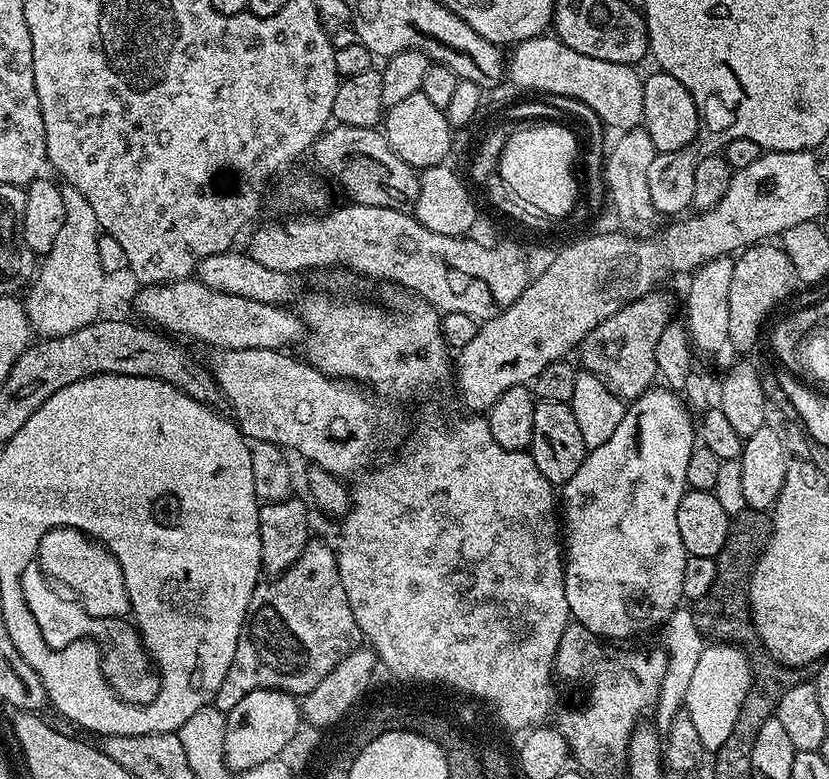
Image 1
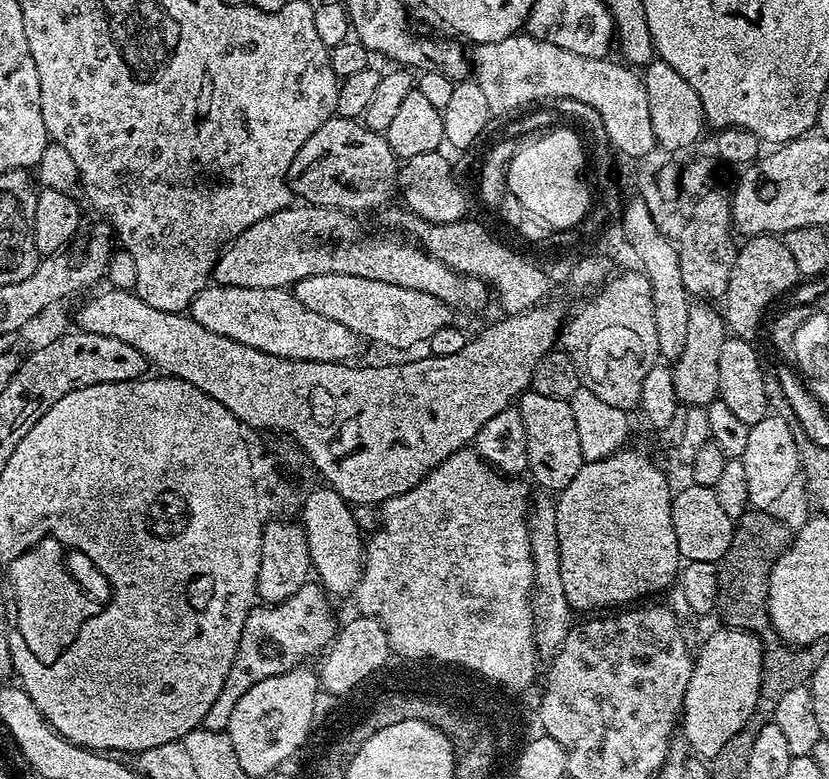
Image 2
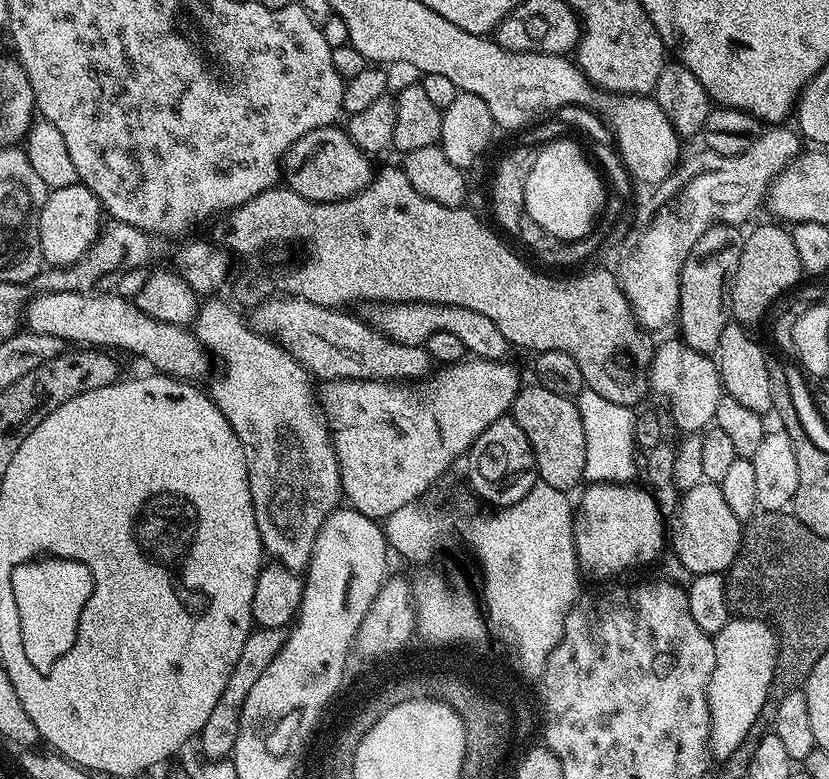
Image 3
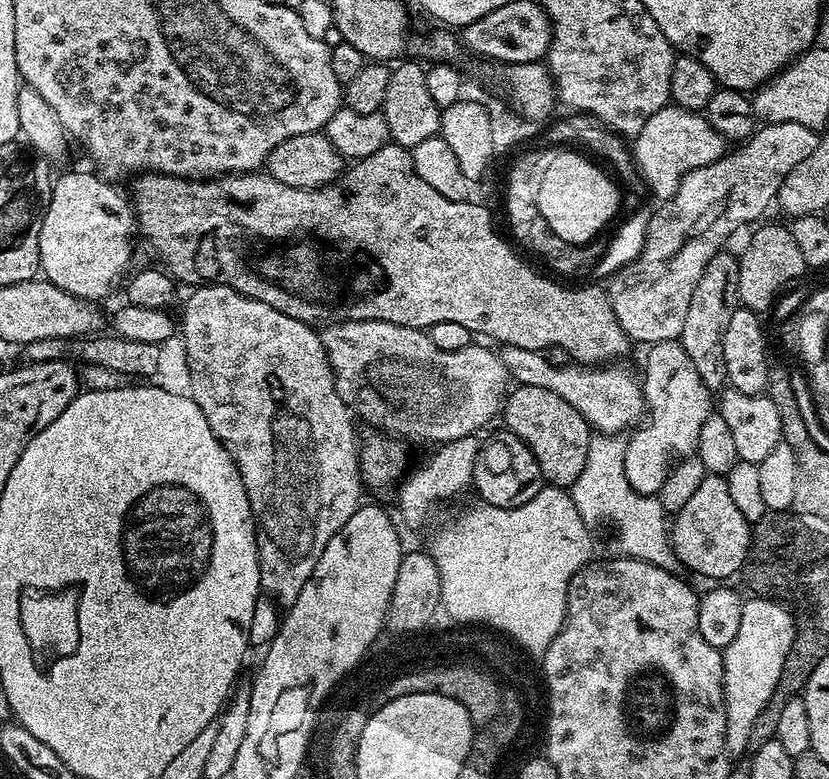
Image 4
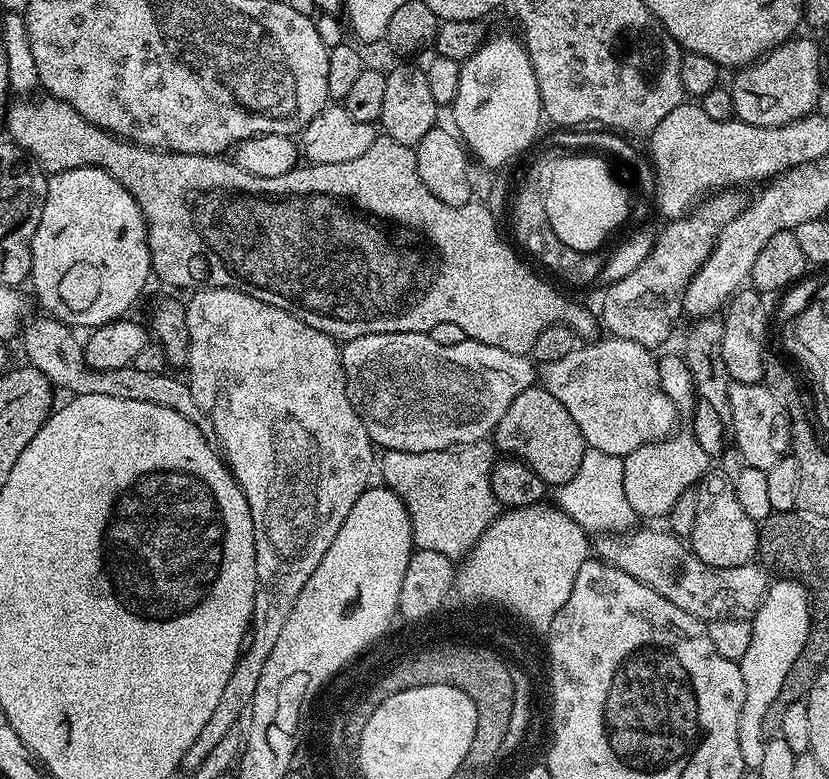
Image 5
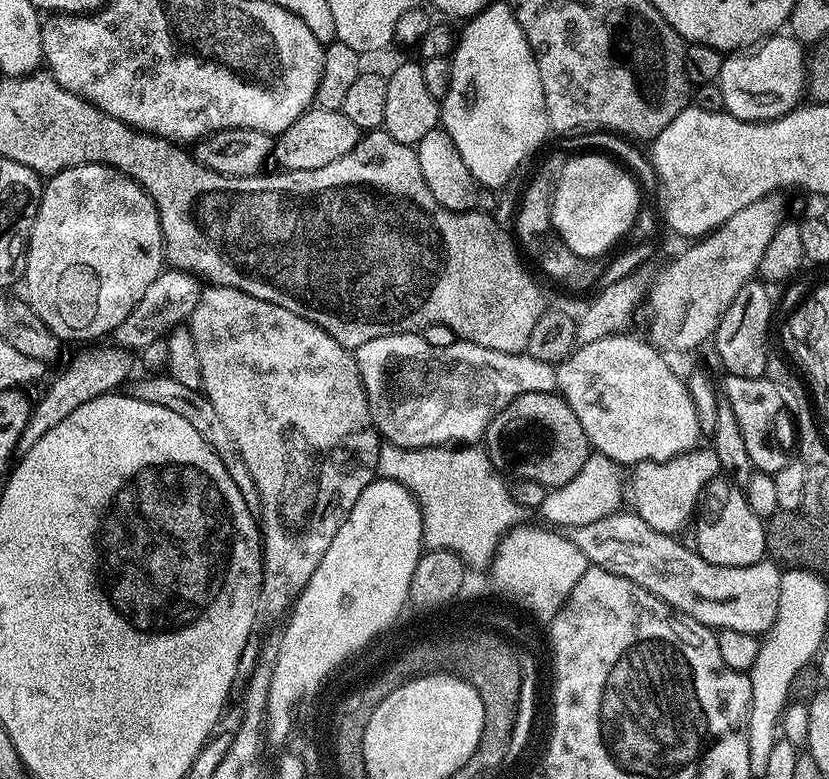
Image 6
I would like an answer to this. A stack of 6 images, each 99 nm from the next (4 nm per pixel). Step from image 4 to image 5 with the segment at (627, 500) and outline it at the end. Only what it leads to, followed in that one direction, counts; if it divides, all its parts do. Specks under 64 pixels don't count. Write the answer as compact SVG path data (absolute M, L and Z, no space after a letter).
M588 448L582 458L582 466L578 466L578 474L569 484L559 485L555 503L574 520L588 534L623 534L635 529L638 524L638 517L635 510L626 502L626 490L622 486L622 470L624 461L614 454L602 454L602 450Z

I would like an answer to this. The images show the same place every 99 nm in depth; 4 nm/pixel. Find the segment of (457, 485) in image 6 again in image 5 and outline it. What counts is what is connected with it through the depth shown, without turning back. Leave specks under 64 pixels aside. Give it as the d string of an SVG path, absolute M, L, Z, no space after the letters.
M487 439L446 450L385 451L383 455L378 460L378 476L384 479L383 487L398 494L406 506L413 545L446 554L453 562L463 561L498 515L492 489L492 465L498 459L495 443Z

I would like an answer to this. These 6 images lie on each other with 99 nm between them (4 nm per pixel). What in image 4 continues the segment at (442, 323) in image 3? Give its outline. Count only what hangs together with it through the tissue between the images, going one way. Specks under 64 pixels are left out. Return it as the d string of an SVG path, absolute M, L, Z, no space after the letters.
M509 344L499 345L498 355L502 366L508 368L509 377L517 385L542 386L542 390L554 390L554 394L558 394L558 398L566 398L566 402L570 402L570 406L574 406L574 410L578 410L578 414L582 414L582 418L586 418L588 425L597 433L627 433L641 423L640 415L645 415L641 377L637 373L635 376L628 368L589 366L575 362L552 364L544 352L522 350L522 346Z

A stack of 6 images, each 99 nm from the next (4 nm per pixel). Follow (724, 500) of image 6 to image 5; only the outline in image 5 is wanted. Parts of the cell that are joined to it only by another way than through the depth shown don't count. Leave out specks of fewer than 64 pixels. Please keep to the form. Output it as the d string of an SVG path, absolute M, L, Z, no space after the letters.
M709 471L695 489L696 513L692 516L692 540L690 547L694 555L702 558L706 566L729 568L753 563L760 547L757 521L747 516L738 503L734 490L734 479L724 472Z

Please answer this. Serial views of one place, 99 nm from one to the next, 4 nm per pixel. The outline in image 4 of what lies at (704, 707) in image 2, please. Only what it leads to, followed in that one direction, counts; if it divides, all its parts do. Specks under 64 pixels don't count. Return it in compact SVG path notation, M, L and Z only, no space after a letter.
M745 599L738 636L734 638L734 642L730 642L730 646L722 649L724 705L727 708L727 750L729 757L736 760L748 752L751 727L754 726L758 714L765 709L771 694L774 694L796 637L797 617L784 608L787 607L779 600Z

